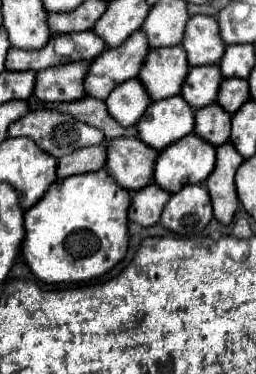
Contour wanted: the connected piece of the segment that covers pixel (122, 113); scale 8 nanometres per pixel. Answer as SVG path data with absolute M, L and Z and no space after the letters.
M132 78L128 82L122 82L122 86L114 88L106 98L106 108L120 126L134 126L150 104L150 98L142 88L144 86L140 84L140 80Z

